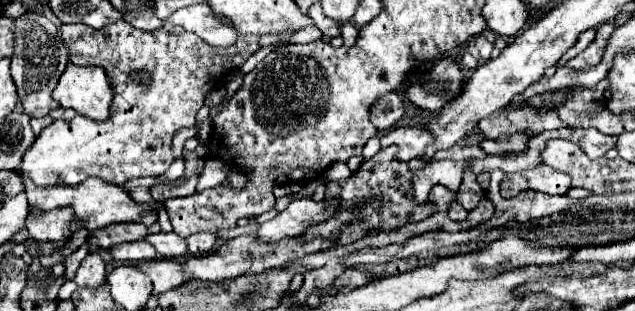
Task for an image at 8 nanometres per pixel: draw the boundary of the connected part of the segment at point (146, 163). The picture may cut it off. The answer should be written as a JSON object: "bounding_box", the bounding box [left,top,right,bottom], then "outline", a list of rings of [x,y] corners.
{"bounding_box":[22,20,260,186],"outline":[[[124,20],[108,24],[106,28],[94,30],[86,24],[62,24],[60,28],[64,42],[70,48],[70,60],[76,66],[100,66],[106,70],[106,76],[110,80],[110,86],[114,90],[114,100],[110,108],[110,118],[104,122],[86,118],[76,114],[70,122],[66,120],[54,120],[50,126],[42,130],[42,134],[36,138],[34,146],[24,154],[22,160],[22,172],[30,176],[38,186],[48,186],[54,182],[64,184],[80,184],[90,176],[102,178],[104,182],[116,184],[116,182],[128,182],[132,178],[144,178],[144,176],[160,176],[164,174],[170,164],[174,162],[172,156],[172,138],[178,130],[190,128],[196,122],[196,114],[200,106],[204,104],[204,94],[216,86],[216,82],[222,82],[228,78],[230,70],[240,70],[248,56],[252,56],[258,48],[260,36],[248,36],[244,38],[246,46],[228,46],[228,48],[212,48],[210,44],[204,44],[196,34],[182,30],[180,26],[164,24],[162,28],[154,32],[136,30]]]}

